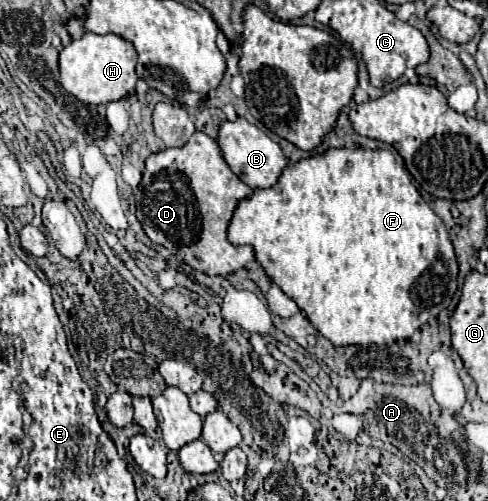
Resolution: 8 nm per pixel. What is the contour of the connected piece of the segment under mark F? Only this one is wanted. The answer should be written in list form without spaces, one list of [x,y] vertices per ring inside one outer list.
[[[328,148],[324,154],[314,154],[308,158],[302,158],[298,162],[286,164],[282,170],[278,182],[270,188],[256,188],[248,198],[240,200],[232,220],[228,224],[228,240],[232,244],[250,244],[254,248],[254,256],[260,262],[260,266],[266,270],[266,274],[276,280],[276,284],[282,288],[286,296],[290,296],[298,308],[308,316],[308,320],[318,328],[318,332],[328,338],[334,346],[350,346],[350,344],[392,344],[396,340],[408,340],[420,326],[424,326],[430,318],[436,318],[440,310],[448,308],[452,304],[452,298],[456,294],[456,278],[458,278],[458,264],[454,256],[452,242],[448,238],[444,222],[434,214],[434,210],[428,206],[428,202],[422,200],[416,186],[410,182],[410,176],[406,168],[402,168],[394,154],[384,148]]]

